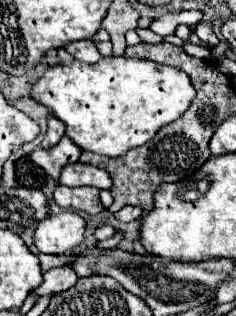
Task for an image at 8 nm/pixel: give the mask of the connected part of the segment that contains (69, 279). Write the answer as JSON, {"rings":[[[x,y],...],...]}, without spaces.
{"rings":[[[56,267],[56,269],[50,269],[50,271],[44,273],[42,285],[36,287],[32,291],[32,295],[36,295],[38,299],[40,297],[50,297],[50,295],[56,295],[60,291],[70,289],[76,281],[78,281],[78,277],[70,267]]]}

